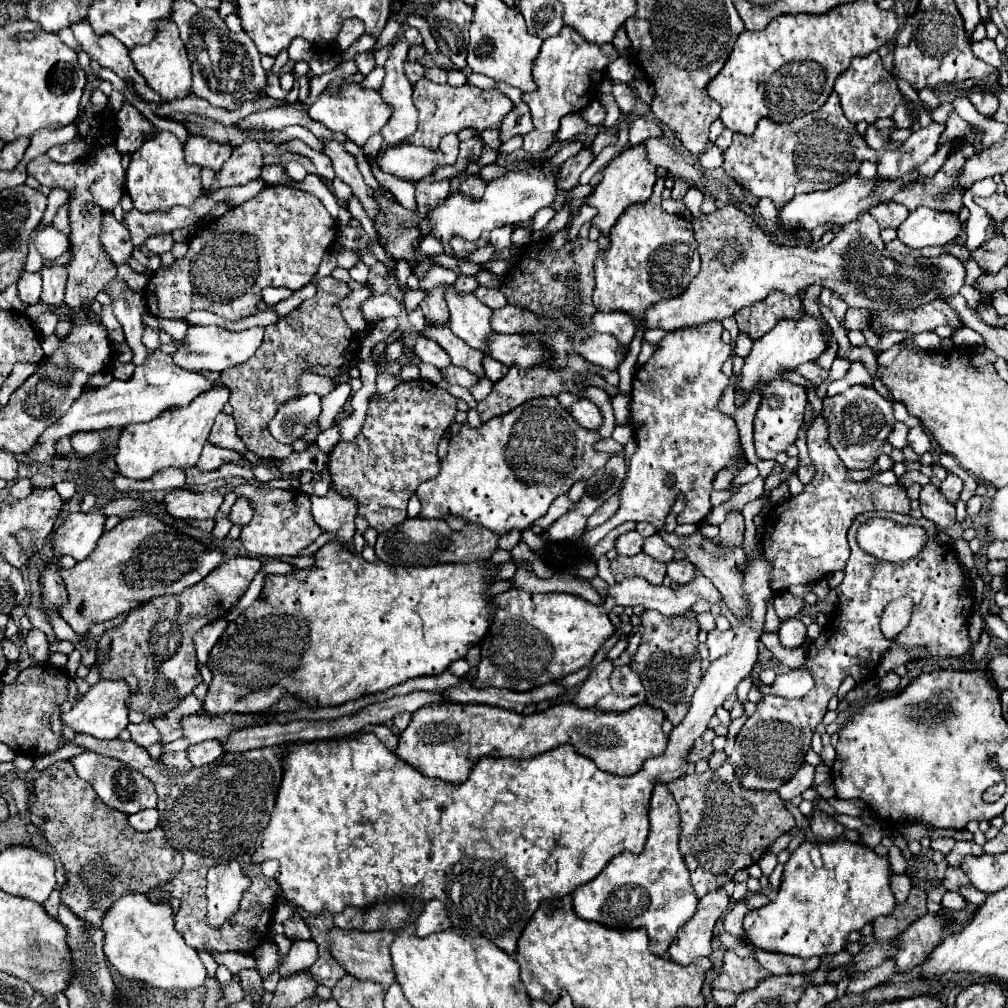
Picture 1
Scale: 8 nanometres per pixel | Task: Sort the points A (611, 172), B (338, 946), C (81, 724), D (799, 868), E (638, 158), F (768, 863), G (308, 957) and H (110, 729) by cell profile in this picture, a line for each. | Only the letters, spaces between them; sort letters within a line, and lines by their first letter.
A E
B
C H
D
F
G

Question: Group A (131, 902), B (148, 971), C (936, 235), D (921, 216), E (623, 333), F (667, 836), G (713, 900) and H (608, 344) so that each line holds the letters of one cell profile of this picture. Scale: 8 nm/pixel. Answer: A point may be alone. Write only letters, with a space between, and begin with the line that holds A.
A B
C D
E
F
G
H

